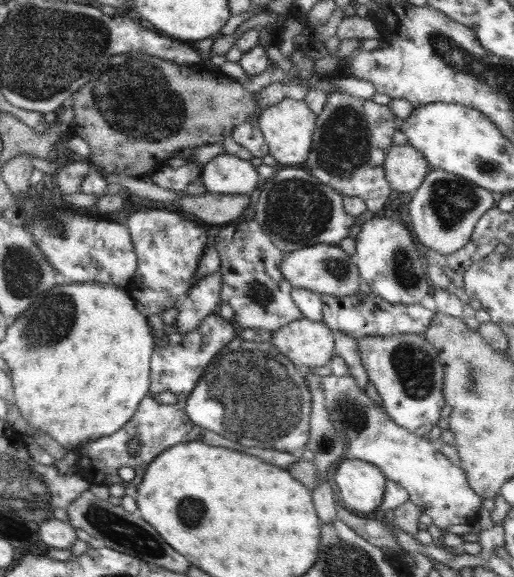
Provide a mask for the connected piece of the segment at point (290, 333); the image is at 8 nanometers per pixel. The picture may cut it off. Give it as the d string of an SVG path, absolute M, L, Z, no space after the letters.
M299 319L272 331L273 343L293 364L302 367L325 366L335 355L335 337L323 322Z

